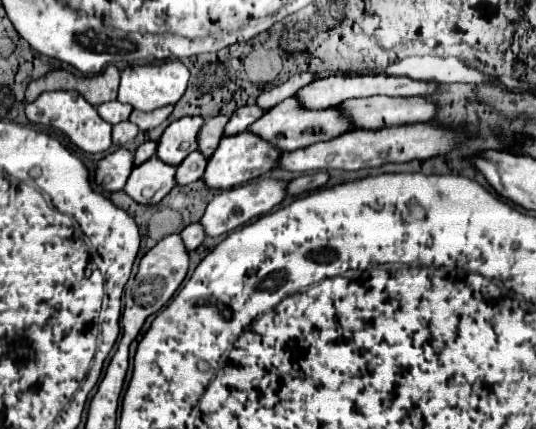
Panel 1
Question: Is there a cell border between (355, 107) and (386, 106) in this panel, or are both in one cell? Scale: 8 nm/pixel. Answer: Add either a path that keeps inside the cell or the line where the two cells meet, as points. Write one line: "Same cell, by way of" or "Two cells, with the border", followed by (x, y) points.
Same cell, by way of (374, 108)

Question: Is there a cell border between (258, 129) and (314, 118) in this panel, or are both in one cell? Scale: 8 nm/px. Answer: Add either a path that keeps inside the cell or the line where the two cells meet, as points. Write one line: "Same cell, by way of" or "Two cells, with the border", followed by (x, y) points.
Same cell, by way of (286, 126)

